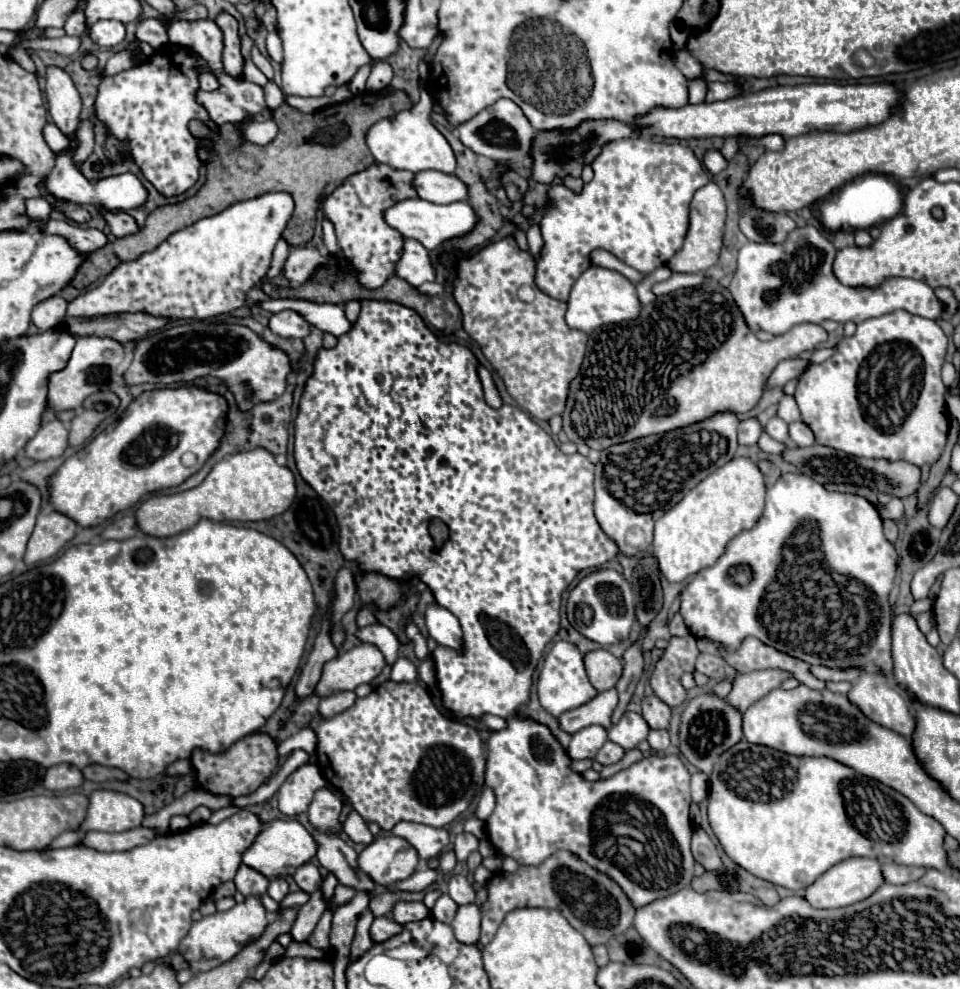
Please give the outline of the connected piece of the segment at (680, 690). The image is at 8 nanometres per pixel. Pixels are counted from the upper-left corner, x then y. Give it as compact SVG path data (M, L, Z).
M672 637L668 647L656 661L654 673L650 677L650 687L654 695L670 707L678 707L686 701L686 689L680 683L684 671L694 671L694 661L698 657L696 639L690 637Z

